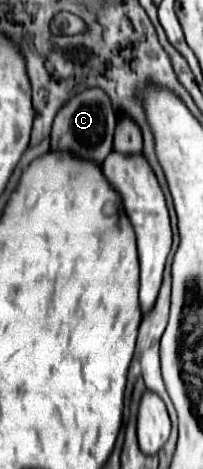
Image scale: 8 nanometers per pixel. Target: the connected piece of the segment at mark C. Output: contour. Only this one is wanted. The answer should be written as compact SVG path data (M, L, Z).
M86 89L64 103L64 107L56 113L52 125L52 149L54 151L72 151L82 159L96 161L98 165L112 151L114 127L116 127L116 111L112 107L110 97L102 89Z

